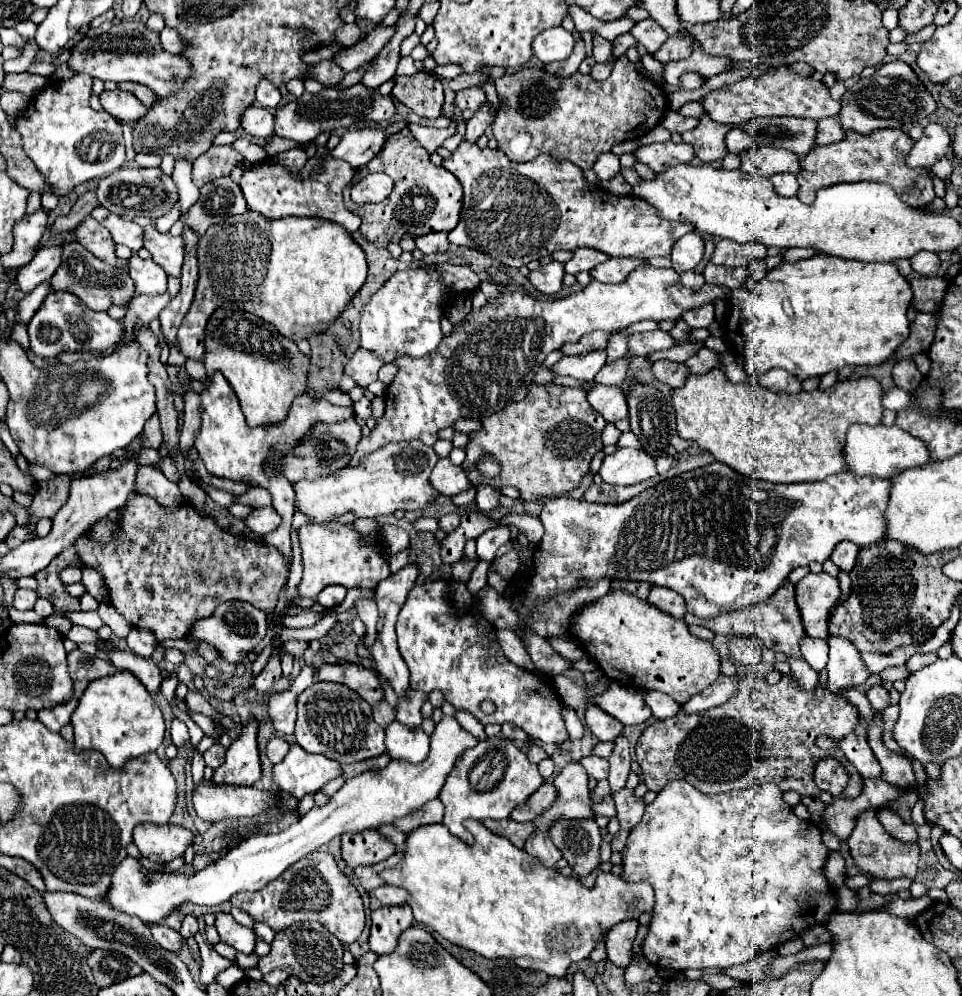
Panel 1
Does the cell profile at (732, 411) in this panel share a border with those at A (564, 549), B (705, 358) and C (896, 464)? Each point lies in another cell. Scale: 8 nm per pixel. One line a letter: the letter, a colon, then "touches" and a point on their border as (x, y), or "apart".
A: touches (772, 481)
B: touches (703, 373)
C: touches (845, 436)

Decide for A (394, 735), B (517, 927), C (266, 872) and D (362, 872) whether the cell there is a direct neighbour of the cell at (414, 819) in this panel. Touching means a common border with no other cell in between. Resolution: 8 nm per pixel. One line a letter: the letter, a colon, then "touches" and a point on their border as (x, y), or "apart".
A: apart
B: touches (424, 825)
C: touches (415, 809)
D: apart

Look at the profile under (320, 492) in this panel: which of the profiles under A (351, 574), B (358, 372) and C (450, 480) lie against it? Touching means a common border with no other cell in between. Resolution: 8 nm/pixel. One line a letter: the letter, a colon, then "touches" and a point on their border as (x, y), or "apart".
A: touches (320, 523)
B: apart
C: touches (429, 476)

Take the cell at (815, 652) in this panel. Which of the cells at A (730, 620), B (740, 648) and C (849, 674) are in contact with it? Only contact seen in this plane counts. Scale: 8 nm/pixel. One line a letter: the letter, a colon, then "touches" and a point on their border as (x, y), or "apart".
A: touches (800, 647)
B: apart
C: touches (828, 653)

